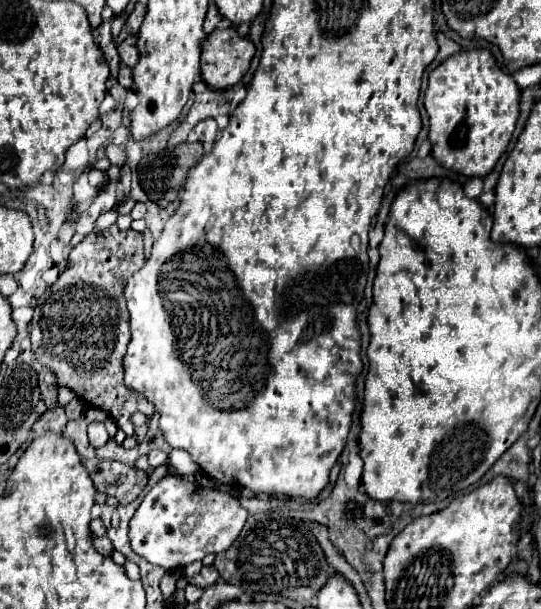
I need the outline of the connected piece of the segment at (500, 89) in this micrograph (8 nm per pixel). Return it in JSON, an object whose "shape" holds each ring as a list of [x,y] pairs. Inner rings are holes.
{"shape":[[[490,49],[460,51],[430,71],[424,107],[430,115],[432,155],[446,169],[482,177],[494,169],[510,143],[520,111],[520,87],[498,67]]]}

